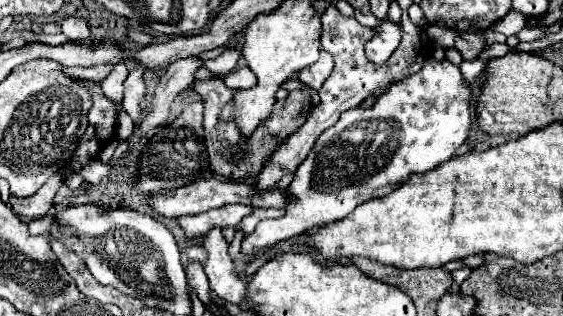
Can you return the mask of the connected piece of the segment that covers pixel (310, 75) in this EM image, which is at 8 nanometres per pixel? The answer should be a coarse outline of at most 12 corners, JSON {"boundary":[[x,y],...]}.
{"boundary":[[320,50],[312,66],[298,74],[306,86],[320,90],[334,60]]}

